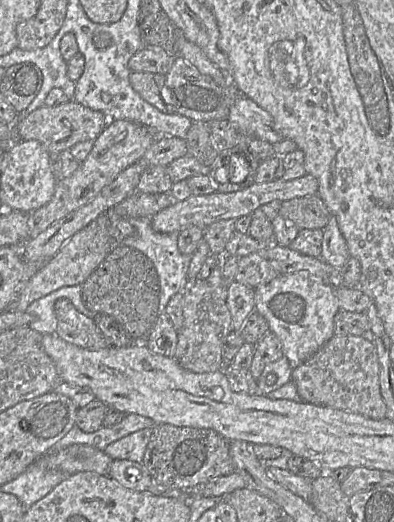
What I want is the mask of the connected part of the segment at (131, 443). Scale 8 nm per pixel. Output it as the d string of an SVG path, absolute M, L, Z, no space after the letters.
M152 428L136 431L109 444L104 452L113 460L142 463L151 433Z

